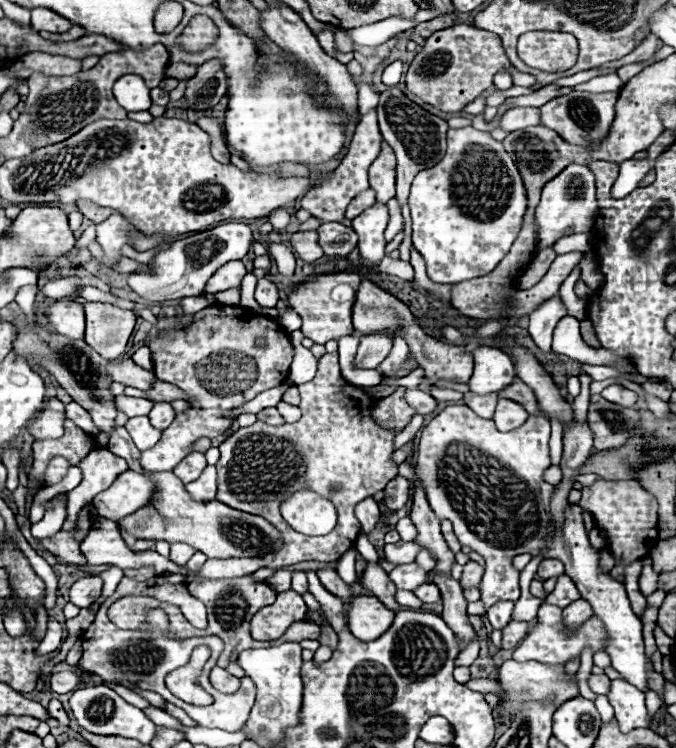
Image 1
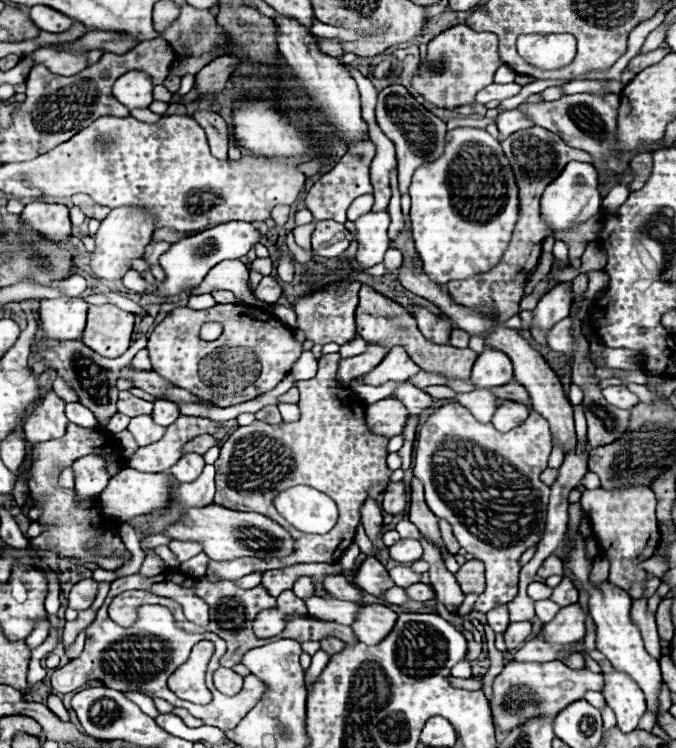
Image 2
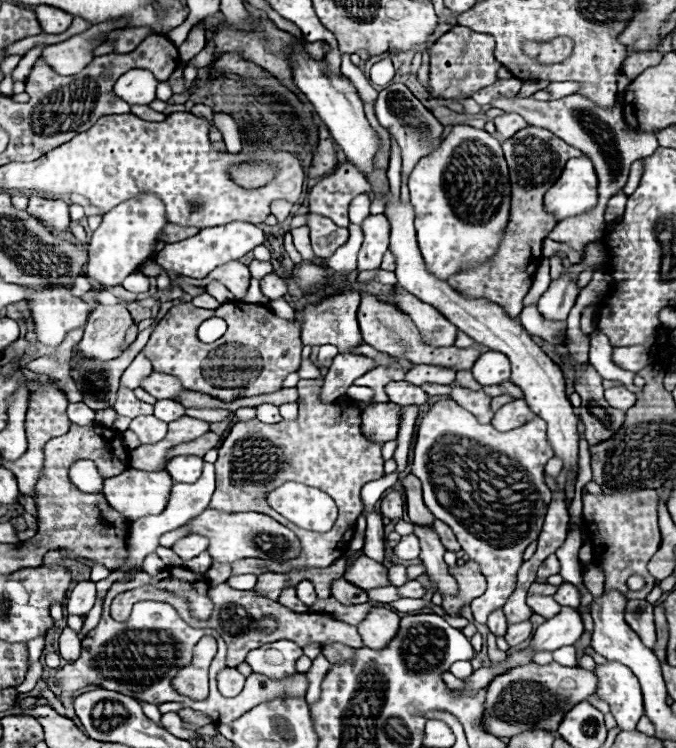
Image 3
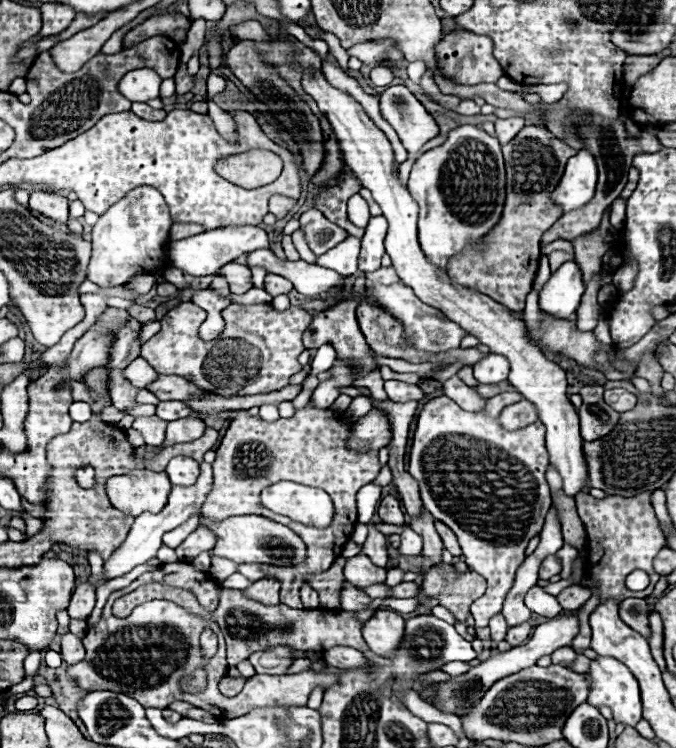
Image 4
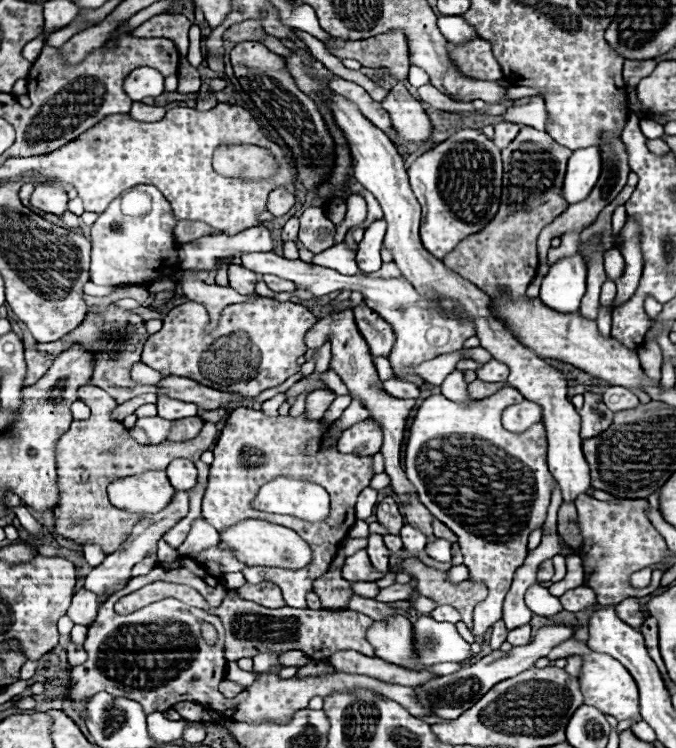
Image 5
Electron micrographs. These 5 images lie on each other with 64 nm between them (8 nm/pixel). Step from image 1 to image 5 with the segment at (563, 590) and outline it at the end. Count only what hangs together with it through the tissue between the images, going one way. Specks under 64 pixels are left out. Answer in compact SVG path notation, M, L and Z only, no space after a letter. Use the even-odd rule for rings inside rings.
M578 586L574 590L568 590L564 596L560 596L560 602L568 612L582 612L596 604L596 594L588 586Z

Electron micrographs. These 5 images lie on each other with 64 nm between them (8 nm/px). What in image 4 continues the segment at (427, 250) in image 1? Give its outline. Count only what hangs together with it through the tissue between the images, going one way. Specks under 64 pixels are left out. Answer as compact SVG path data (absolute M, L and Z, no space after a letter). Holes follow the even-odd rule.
M476 126L452 130L446 142L424 152L412 166L408 190L420 206L418 236L424 254L440 268L468 242L482 240L500 220L506 198L506 172L496 138Z

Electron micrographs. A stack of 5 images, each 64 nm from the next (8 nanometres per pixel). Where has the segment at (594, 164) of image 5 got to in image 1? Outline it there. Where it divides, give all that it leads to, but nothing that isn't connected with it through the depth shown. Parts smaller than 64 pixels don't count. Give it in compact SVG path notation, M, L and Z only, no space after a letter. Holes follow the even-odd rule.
M570 164L562 174L558 174L554 180L550 180L544 190L540 204L536 208L536 224L540 226L538 232L538 250L552 246L558 238L578 232L588 232L598 216L598 200L596 200L596 186L594 186L594 174L584 164Z

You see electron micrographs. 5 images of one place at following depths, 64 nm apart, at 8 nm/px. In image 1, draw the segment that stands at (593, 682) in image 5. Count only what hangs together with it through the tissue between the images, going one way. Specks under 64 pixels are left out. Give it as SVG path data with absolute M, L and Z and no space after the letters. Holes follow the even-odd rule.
M614 678L606 694L616 710L616 720L622 732L630 732L636 726L650 726L648 710L644 706L644 692L626 682L624 678Z

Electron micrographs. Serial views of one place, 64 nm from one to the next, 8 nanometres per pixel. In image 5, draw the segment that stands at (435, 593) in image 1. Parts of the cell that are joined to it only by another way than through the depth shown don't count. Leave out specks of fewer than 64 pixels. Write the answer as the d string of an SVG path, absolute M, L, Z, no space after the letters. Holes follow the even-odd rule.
M392 584L386 588L380 588L376 600L380 602L396 602L396 600L408 600L414 594L412 584Z

